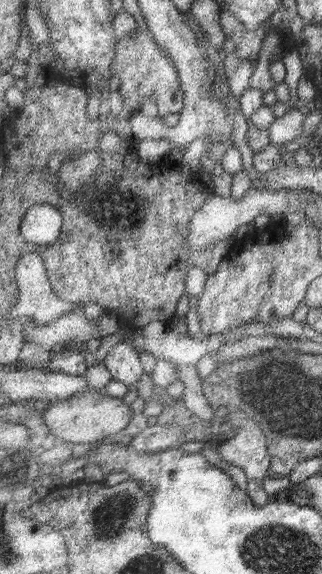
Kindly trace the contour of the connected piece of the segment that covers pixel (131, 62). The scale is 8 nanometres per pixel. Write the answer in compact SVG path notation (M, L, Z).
M147 23L141 30L135 28L123 36L118 42L116 54L112 72L121 79L119 90L121 97L124 97L125 107L118 116L113 116L115 123L133 117L136 112L142 114L144 103L150 97L156 99L158 117L162 121L166 115L180 113L184 108L185 96L177 68L168 53L160 48Z

